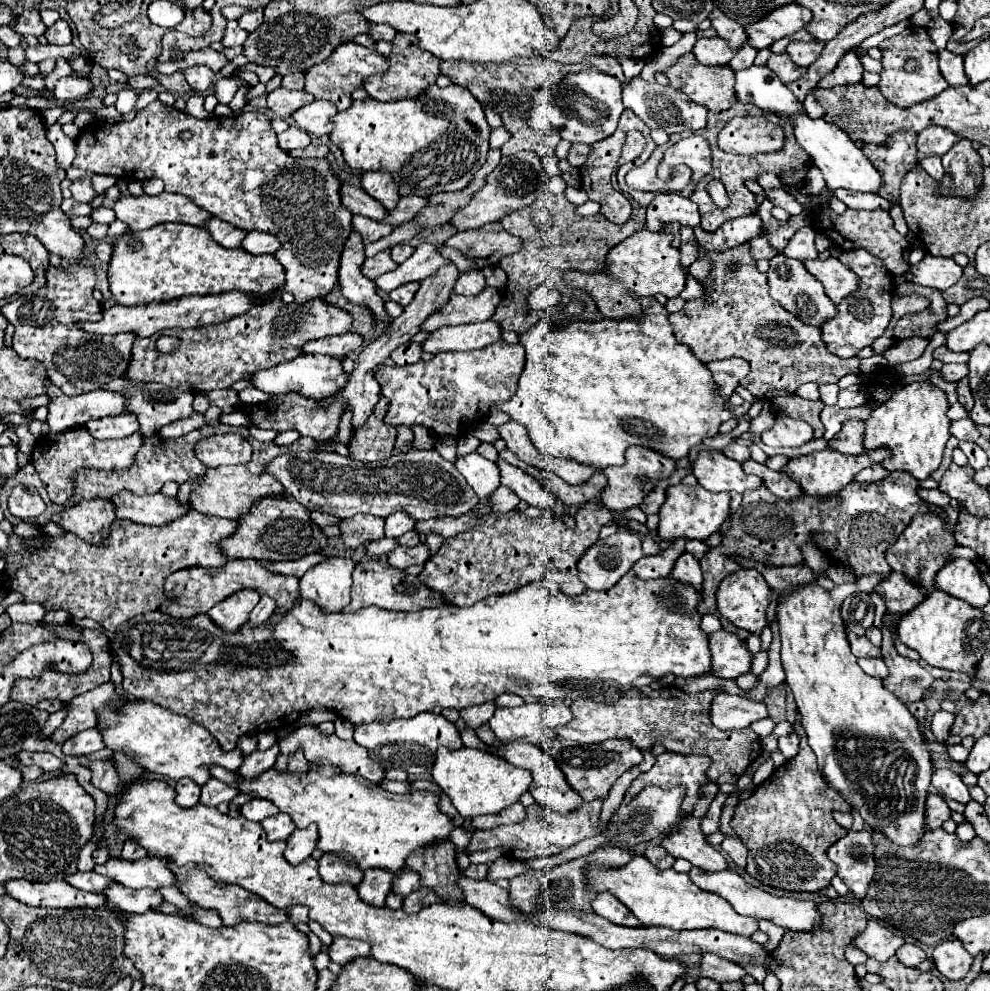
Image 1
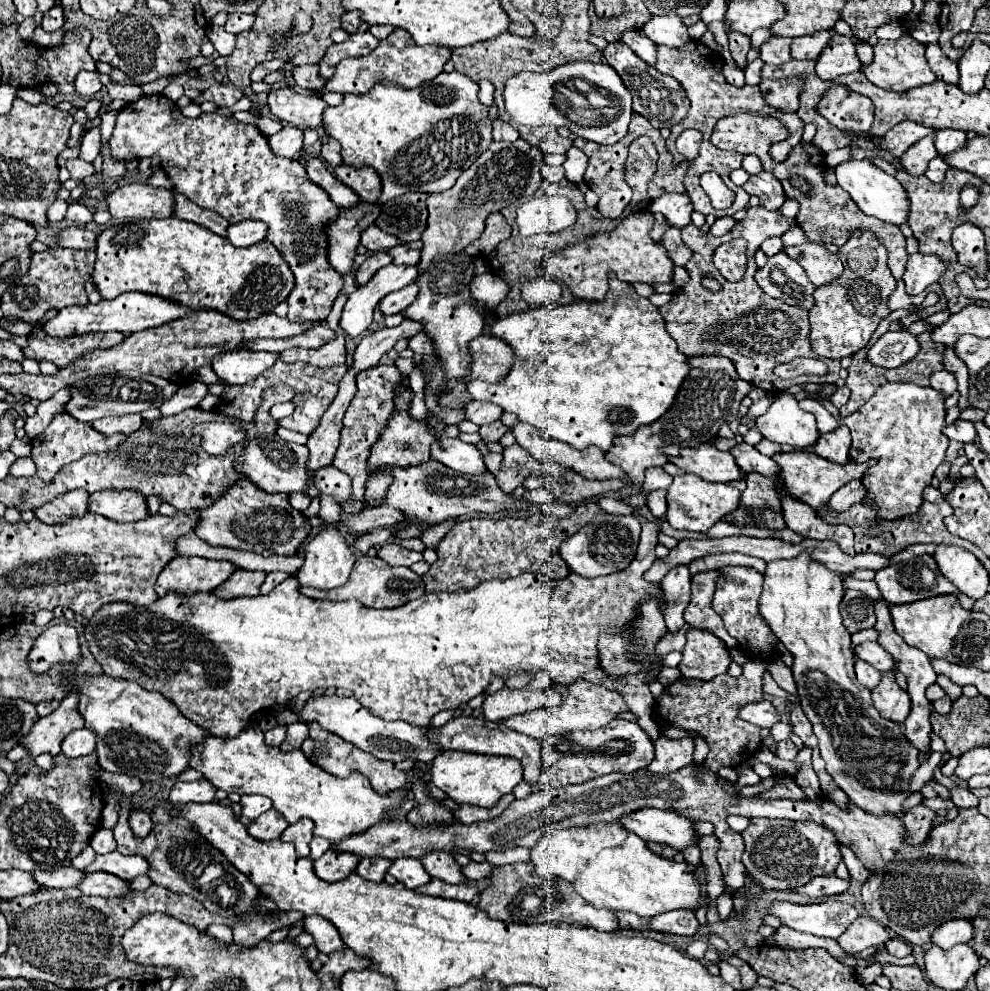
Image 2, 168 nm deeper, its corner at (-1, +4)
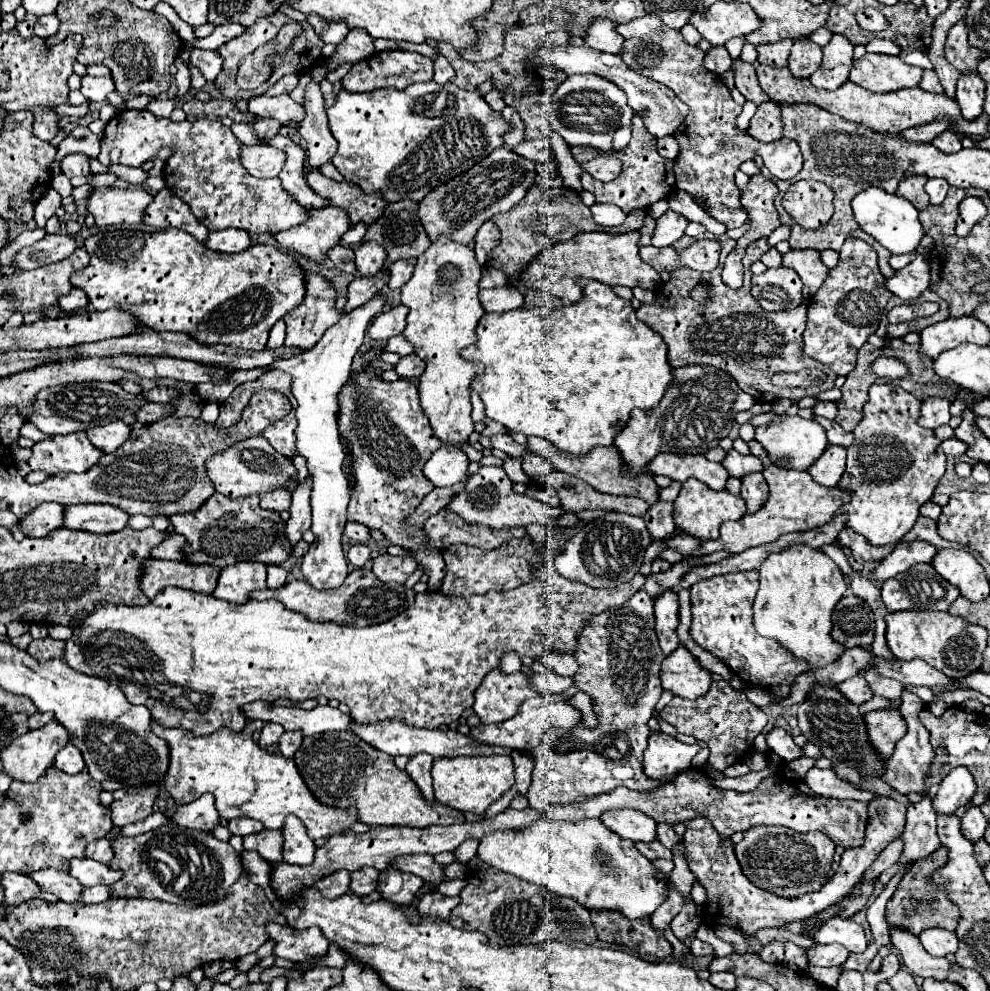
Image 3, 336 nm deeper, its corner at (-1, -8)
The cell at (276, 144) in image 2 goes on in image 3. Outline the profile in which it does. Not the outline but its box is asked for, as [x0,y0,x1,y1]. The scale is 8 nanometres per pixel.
[240,145,286,177]

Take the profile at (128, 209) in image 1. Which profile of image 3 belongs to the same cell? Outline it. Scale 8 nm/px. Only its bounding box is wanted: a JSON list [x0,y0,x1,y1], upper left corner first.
[88,187,152,227]

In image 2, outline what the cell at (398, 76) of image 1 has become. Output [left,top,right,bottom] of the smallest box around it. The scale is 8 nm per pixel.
[322,29,450,95]

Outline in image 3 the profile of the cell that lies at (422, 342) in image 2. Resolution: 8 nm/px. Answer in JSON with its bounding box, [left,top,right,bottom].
[396,353,424,379]

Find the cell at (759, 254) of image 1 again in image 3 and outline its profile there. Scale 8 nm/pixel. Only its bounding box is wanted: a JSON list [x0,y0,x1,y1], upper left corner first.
[760,247,782,269]

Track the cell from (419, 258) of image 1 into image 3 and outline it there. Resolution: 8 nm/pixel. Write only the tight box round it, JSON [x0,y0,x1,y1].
[272,293,390,591]

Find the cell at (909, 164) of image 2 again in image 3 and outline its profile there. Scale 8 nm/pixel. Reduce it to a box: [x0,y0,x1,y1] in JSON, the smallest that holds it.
[896,175,930,209]

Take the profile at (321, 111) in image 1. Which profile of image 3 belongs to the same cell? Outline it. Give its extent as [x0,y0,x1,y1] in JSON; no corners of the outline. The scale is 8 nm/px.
[248,93,304,127]

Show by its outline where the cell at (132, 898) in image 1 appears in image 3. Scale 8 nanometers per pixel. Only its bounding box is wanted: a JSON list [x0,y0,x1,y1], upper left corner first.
[30,869,84,903]

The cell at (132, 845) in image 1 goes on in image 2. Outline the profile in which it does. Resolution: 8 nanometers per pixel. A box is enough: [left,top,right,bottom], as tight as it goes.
[130,809,154,839]

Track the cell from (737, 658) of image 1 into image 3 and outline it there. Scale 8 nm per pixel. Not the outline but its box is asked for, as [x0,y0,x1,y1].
[660,645,712,699]

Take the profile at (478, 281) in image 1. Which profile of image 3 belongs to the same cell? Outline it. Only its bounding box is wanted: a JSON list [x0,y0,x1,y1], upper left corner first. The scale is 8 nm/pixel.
[480,287,522,313]

